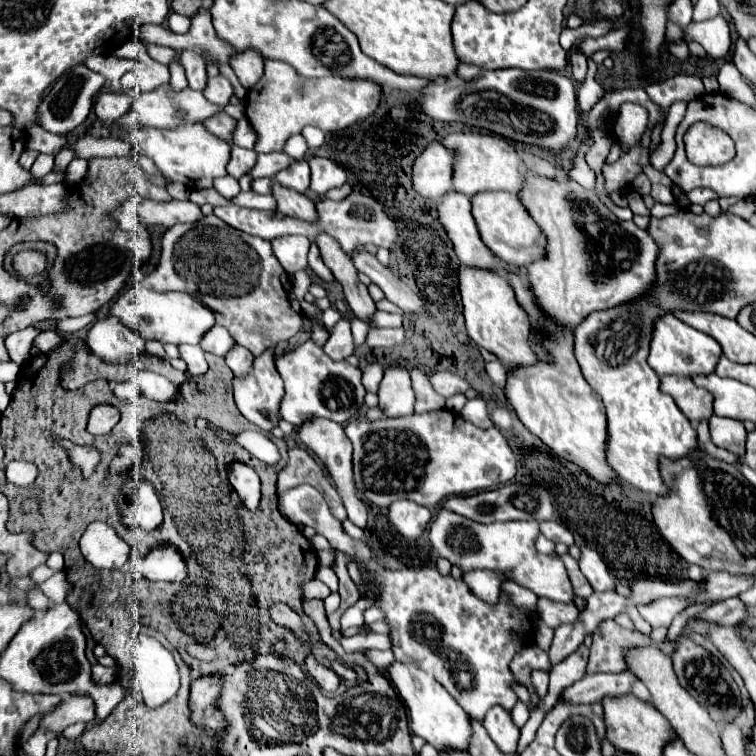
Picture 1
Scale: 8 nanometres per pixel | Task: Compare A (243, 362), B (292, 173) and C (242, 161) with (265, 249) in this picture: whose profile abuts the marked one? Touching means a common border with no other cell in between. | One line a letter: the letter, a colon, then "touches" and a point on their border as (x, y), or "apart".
A: touches (246, 348)
B: apart
C: apart

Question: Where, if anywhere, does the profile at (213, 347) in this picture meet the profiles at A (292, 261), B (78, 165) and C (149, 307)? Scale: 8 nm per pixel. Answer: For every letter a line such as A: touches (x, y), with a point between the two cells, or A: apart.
A: apart
B: apart
C: touches (205, 333)

